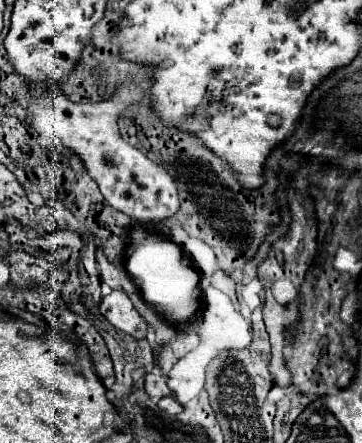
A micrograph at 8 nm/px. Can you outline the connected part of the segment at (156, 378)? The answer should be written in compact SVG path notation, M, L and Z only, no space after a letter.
M153 371L145 377L145 391L153 397L153 399L161 399L165 395L169 395L169 387L165 377L159 371Z

